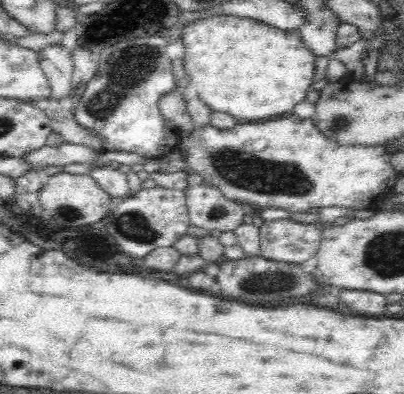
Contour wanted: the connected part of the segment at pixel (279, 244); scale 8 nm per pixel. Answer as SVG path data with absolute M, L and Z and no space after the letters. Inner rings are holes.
M289 218L264 221L260 227L261 256L274 262L301 265L314 258L324 226L298 223Z

